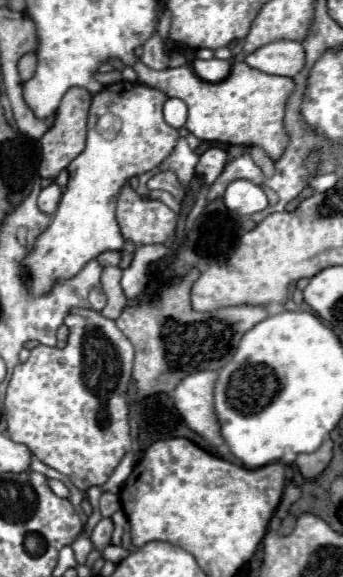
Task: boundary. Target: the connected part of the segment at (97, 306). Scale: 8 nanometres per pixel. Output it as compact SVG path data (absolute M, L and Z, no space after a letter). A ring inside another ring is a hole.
M95 286L95 288L89 292L89 306L91 306L93 310L103 310L105 302L107 302L107 298L105 298L101 286Z

